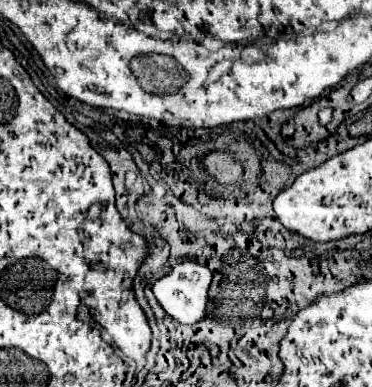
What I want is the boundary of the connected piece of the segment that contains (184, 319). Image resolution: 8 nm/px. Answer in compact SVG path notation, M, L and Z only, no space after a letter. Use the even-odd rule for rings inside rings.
M186 260L178 266L172 268L170 274L166 274L164 278L160 278L154 284L154 294L160 302L160 306L178 322L182 324L196 324L202 322L206 318L206 306L208 306L208 288L212 282L212 272L192 260Z

